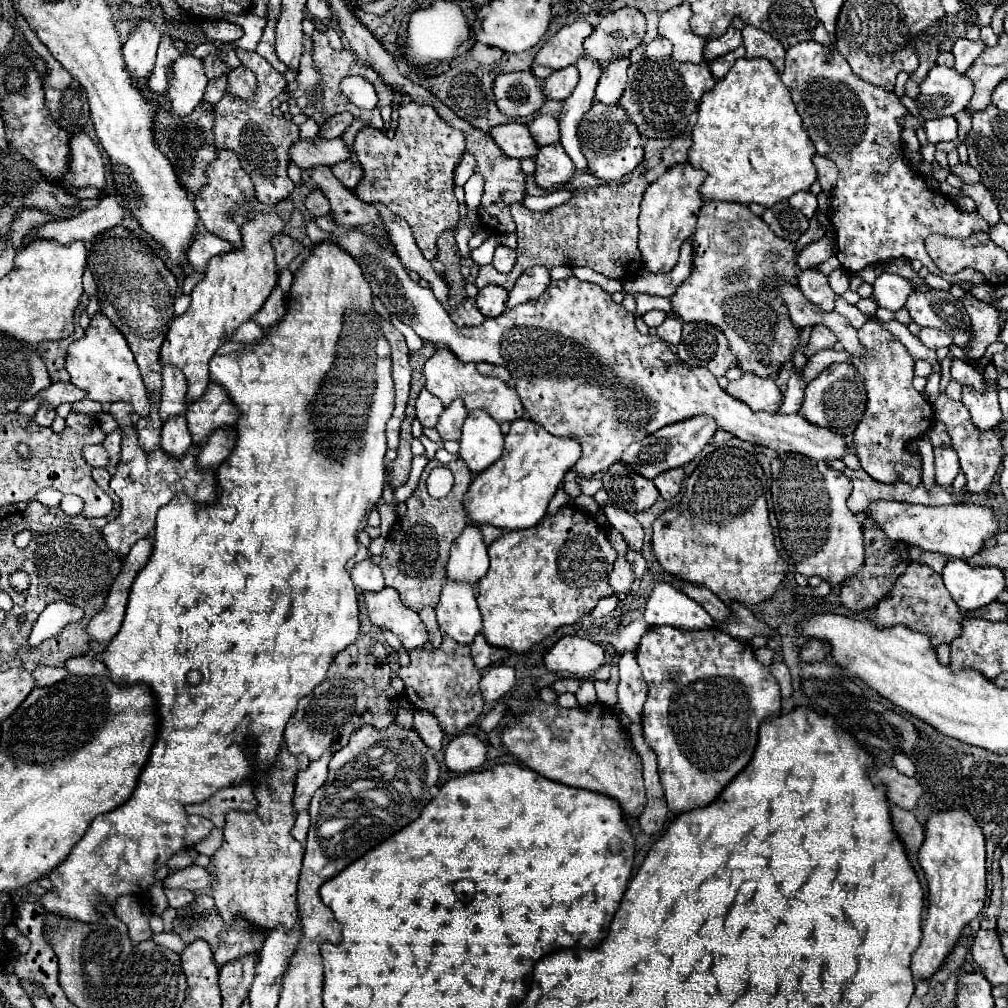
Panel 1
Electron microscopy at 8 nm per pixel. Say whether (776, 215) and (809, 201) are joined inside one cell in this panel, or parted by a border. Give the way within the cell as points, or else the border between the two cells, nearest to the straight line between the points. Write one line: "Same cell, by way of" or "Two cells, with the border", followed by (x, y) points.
Two cells, with the border (788, 199), (790, 205), (797, 208), (797, 210), (800, 210), (808, 219)

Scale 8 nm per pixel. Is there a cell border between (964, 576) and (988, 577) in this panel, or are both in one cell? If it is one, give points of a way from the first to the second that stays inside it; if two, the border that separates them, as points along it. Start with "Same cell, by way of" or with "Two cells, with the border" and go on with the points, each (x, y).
Same cell, by way of (978, 581)

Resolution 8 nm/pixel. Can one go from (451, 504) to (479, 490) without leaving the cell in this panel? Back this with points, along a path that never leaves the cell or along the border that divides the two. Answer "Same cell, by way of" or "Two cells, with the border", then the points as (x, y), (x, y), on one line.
Two cells, with the border (469, 522), (465, 507), (464, 505), (462, 505), (462, 503), (463, 498), (465, 497), (465, 494), (467, 493), (469, 486), (471, 485), (473, 476)

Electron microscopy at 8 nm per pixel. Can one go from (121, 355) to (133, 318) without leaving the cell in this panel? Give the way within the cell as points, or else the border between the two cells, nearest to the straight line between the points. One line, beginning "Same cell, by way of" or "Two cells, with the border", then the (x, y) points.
Two cells, with the border (101, 313), (121, 331), (125, 340), (127, 340), (143, 377), (150, 402), (150, 414), (147, 418), (136, 418)

